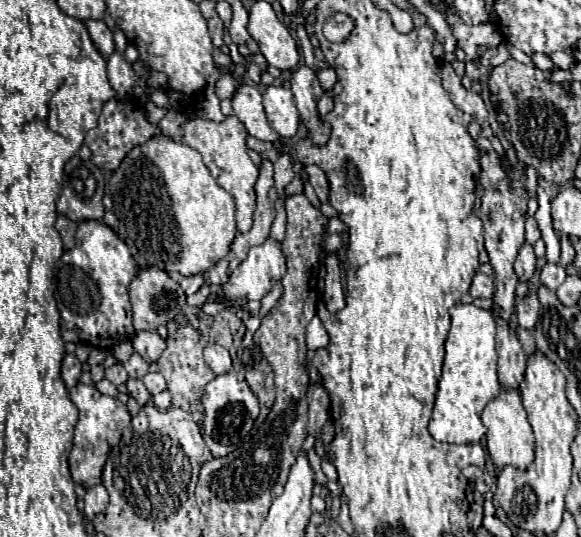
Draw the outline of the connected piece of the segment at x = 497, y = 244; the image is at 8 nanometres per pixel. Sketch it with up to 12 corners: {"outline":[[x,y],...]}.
{"outline":[[482,153],[480,219],[496,277],[494,307],[514,321],[514,259],[526,187]]}

